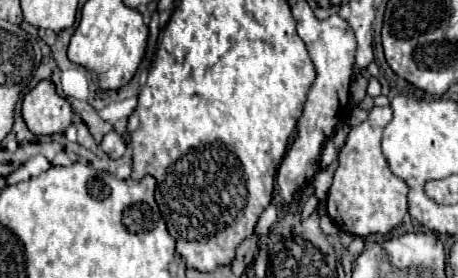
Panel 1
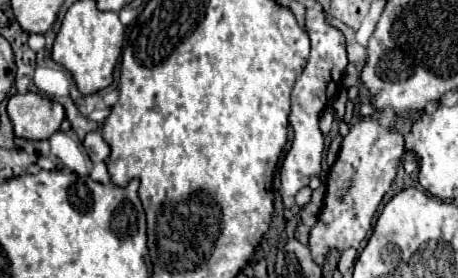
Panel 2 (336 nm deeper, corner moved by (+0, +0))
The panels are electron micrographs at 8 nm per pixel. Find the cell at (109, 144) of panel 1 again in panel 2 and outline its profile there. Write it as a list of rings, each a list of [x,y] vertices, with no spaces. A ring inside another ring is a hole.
[[[93,131],[93,133],[87,133],[87,137],[83,139],[83,147],[85,147],[85,153],[89,155],[89,159],[93,163],[97,161],[107,161],[109,157],[109,145],[103,141],[101,133],[99,131]]]

